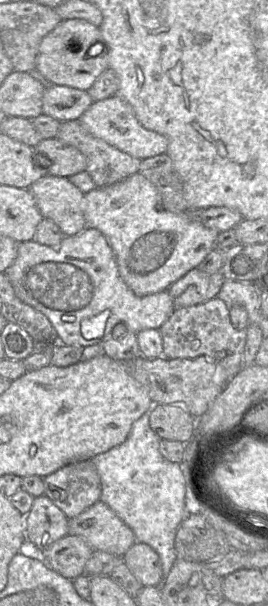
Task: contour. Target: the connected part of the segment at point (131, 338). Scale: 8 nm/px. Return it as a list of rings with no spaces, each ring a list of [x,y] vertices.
[[[123,323],[113,327],[101,346],[102,353],[114,360],[131,360],[141,356],[136,334]]]

